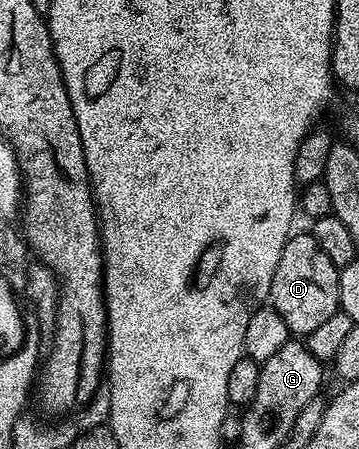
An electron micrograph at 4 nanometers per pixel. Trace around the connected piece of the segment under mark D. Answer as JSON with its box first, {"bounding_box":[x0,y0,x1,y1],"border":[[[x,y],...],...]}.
{"bounding_box":[268,233,340,336],"border":[[[294,233],[285,241],[283,256],[279,256],[279,265],[271,280],[268,301],[273,310],[283,316],[290,335],[308,336],[332,314],[338,313],[340,275],[339,267],[331,264],[327,252],[315,244],[312,233]]]}

